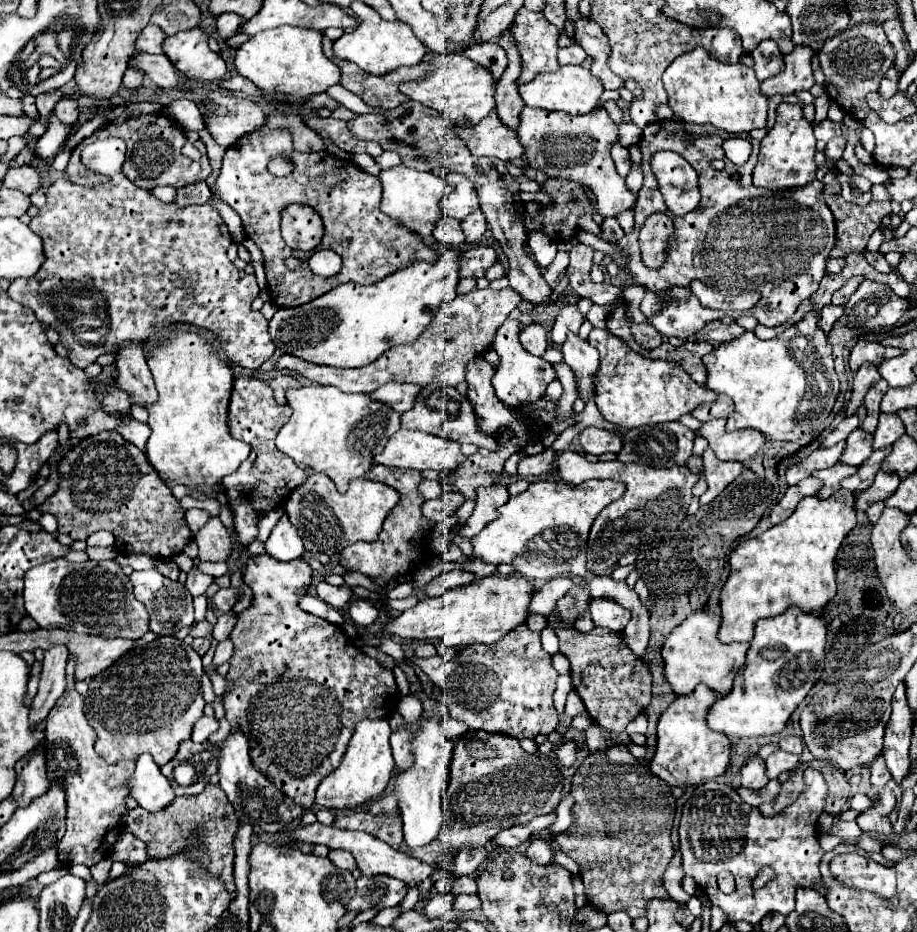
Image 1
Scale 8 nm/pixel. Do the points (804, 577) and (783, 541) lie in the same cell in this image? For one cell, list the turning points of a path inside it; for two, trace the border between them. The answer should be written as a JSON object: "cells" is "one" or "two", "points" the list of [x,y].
{"cells":"one","points":[[798,559]]}

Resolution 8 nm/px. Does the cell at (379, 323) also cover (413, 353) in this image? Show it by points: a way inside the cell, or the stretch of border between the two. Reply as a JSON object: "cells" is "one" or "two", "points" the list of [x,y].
{"cells":"two","points":[[309,361],[317,365],[345,369],[370,365],[392,346],[414,343],[421,336],[421,333],[429,327],[441,305],[453,301],[458,294]]}

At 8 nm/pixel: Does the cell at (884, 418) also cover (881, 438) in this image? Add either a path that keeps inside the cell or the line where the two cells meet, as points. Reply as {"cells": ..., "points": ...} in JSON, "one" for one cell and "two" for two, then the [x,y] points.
{"cells":"one","points":[[884,428]]}

